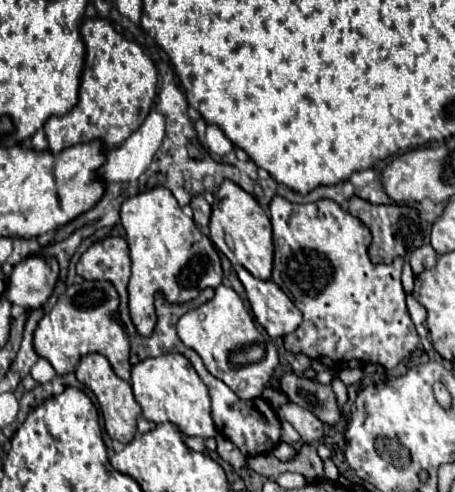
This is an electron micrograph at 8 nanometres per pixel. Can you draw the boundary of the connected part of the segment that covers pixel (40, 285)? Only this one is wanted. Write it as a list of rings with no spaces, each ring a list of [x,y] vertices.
[[[27,257],[13,267],[5,297],[11,305],[21,305],[27,311],[39,309],[53,293],[59,275],[59,265],[53,257]]]

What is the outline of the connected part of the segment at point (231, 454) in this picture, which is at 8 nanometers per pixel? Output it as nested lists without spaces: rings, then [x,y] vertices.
[[[217,435],[217,453],[223,461],[227,461],[233,469],[243,469],[247,465],[247,457],[229,441],[225,439],[223,435]]]

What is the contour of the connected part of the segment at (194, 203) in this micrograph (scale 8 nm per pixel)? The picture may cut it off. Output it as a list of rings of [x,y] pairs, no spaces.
[[[195,195],[191,199],[191,207],[193,207],[193,219],[197,223],[197,227],[207,233],[207,225],[209,225],[209,217],[211,217],[211,205],[205,201],[203,195]]]

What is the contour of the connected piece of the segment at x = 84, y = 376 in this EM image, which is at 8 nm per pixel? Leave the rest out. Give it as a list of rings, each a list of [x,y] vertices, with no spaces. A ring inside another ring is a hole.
[[[89,353],[85,355],[81,361],[79,361],[79,367],[77,367],[77,379],[87,385],[95,397],[99,399],[99,405],[101,405],[101,411],[103,411],[103,419],[105,419],[105,429],[109,433],[111,439],[117,439],[121,443],[129,443],[135,433],[137,433],[137,417],[141,413],[141,407],[139,403],[135,401],[133,397],[133,391],[131,391],[131,385],[127,381],[123,381],[121,377],[117,377],[109,365],[109,361],[99,355],[99,353]]]

